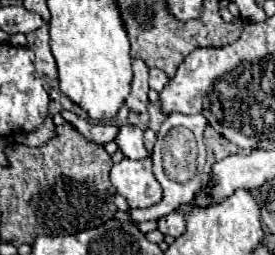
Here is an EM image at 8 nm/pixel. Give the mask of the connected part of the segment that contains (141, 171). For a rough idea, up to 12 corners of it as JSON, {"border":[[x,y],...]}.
{"border":[[127,159],[111,169],[111,183],[129,207],[161,201],[151,159]]}

